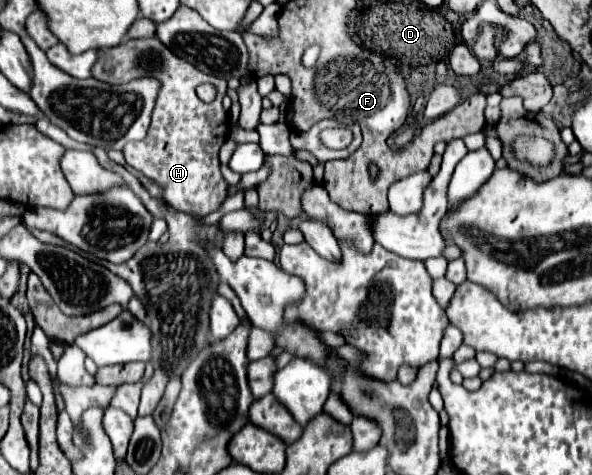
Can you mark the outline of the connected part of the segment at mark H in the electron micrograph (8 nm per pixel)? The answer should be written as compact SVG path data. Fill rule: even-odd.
M140 38L140 40L126 40L120 46L114 48L102 48L98 66L94 66L94 78L108 82L108 84L126 84L136 78L156 78L160 80L160 94L156 98L156 106L152 112L152 124L148 128L148 134L140 142L130 142L124 148L124 158L126 162L140 170L144 176L148 176L152 182L156 182L162 188L162 198L178 212L190 214L194 218L204 218L224 204L228 198L228 184L220 174L220 162L218 162L218 150L220 146L228 140L230 132L230 122L228 122L228 112L222 108L222 98L226 94L226 82L220 78L214 78L210 74L200 72L194 68L190 62L174 56L158 38ZM202 82L210 82L216 86L216 100L206 104L196 96L196 86Z

